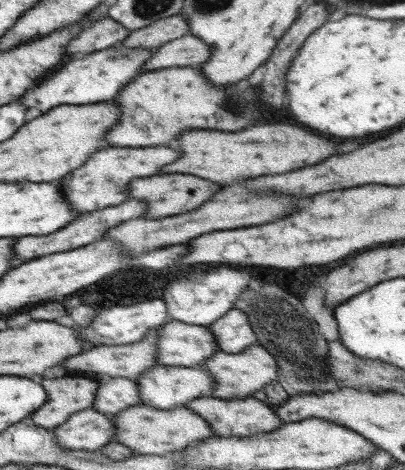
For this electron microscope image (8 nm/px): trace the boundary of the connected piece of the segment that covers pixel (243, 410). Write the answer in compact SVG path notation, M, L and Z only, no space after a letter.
M252 396L236 400L200 397L199 399L192 399L183 407L202 417L215 436L255 437L262 433L271 433L284 425L283 422L280 422L280 419L276 418L268 405L254 399Z

